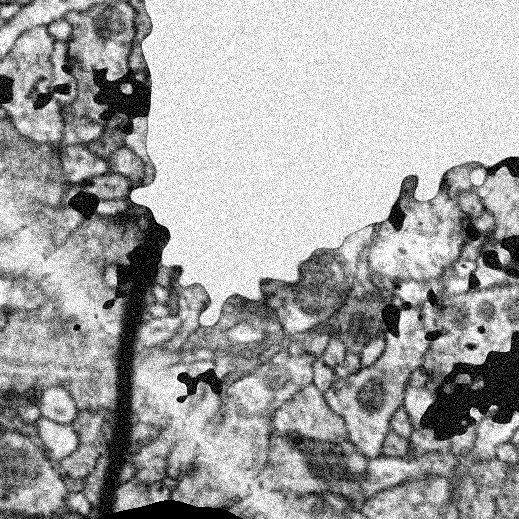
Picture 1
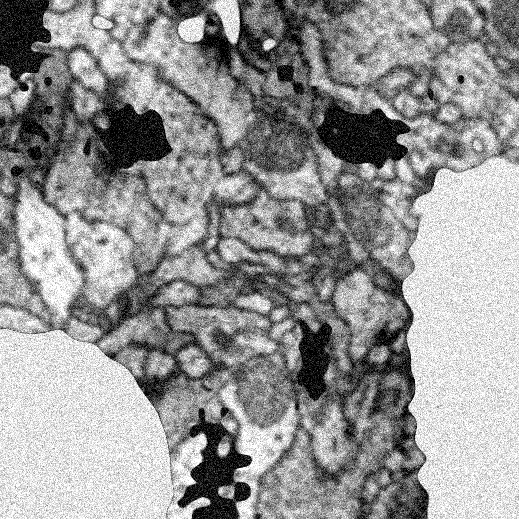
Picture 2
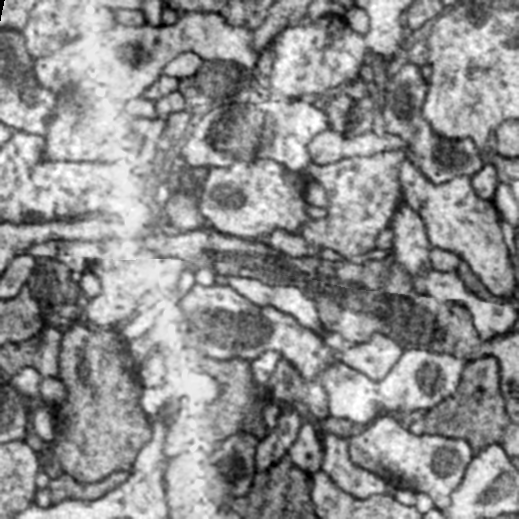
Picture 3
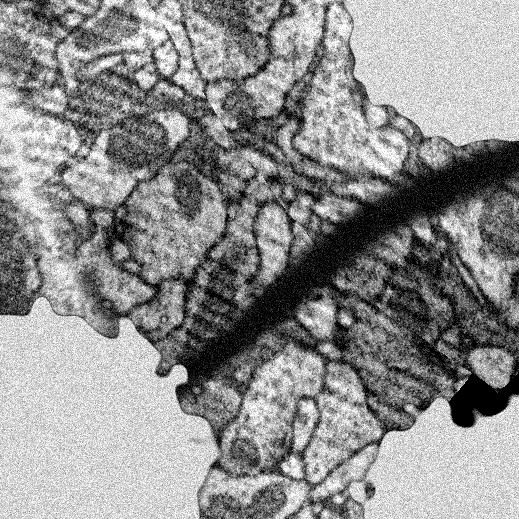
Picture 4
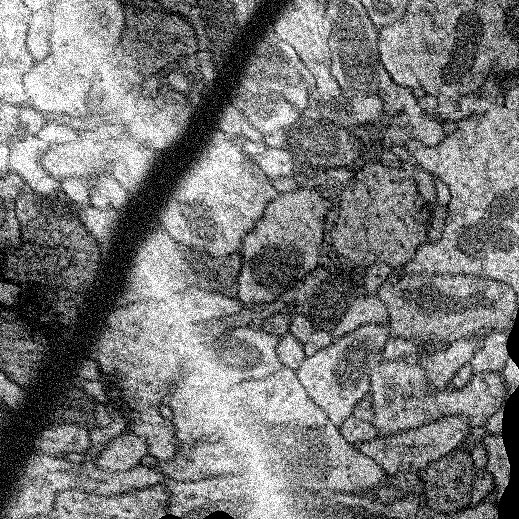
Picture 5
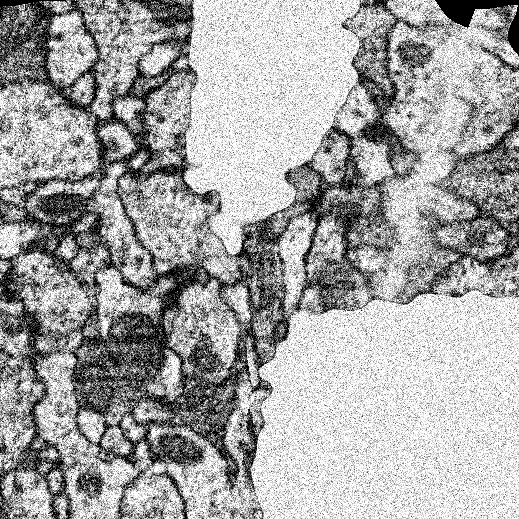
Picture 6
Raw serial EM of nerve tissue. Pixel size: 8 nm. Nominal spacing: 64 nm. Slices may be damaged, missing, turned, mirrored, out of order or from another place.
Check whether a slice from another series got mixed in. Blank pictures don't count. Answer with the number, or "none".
none

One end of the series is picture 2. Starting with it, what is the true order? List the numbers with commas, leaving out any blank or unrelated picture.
2, 6, 3, 1, 4, 5

